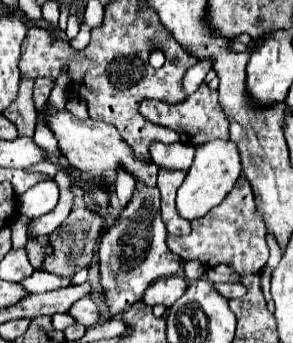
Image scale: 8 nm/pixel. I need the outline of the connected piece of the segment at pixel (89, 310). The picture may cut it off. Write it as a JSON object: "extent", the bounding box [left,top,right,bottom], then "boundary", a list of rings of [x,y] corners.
{"extent":[67,298,99,326],"boundary":[[[81,298],[81,300],[77,300],[71,308],[69,308],[69,312],[67,312],[69,316],[73,316],[73,320],[75,322],[79,322],[79,324],[83,324],[83,326],[95,326],[97,324],[97,318],[99,318],[99,310],[97,310],[97,306],[93,304],[93,300],[91,298]]]}

